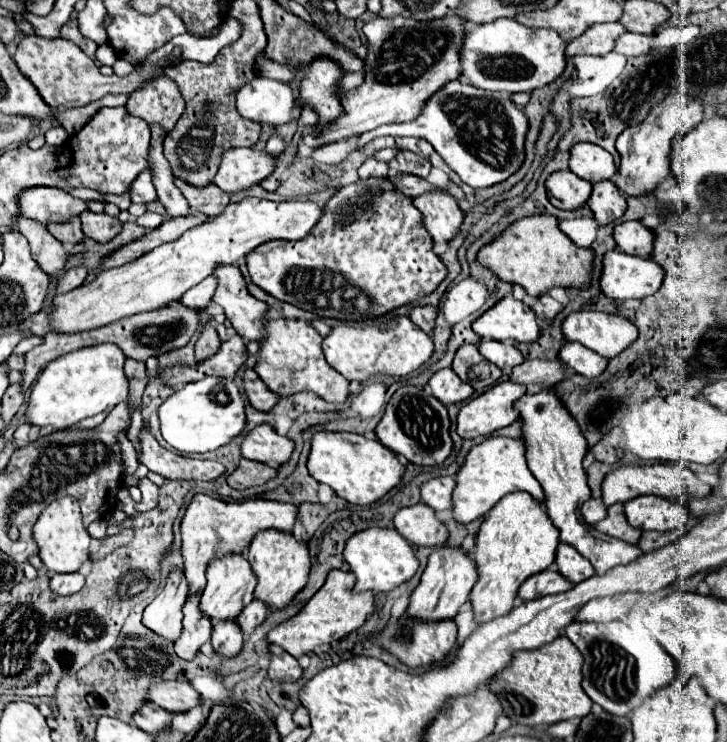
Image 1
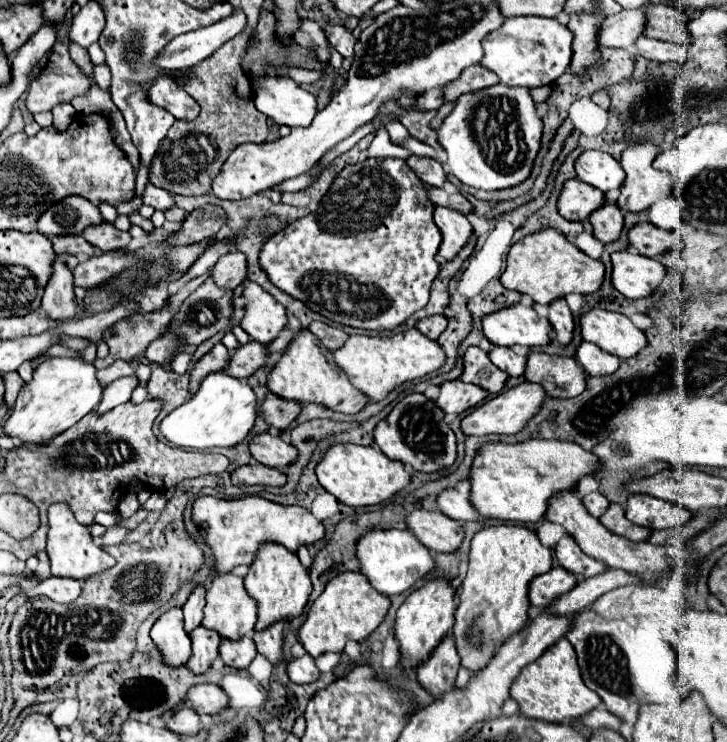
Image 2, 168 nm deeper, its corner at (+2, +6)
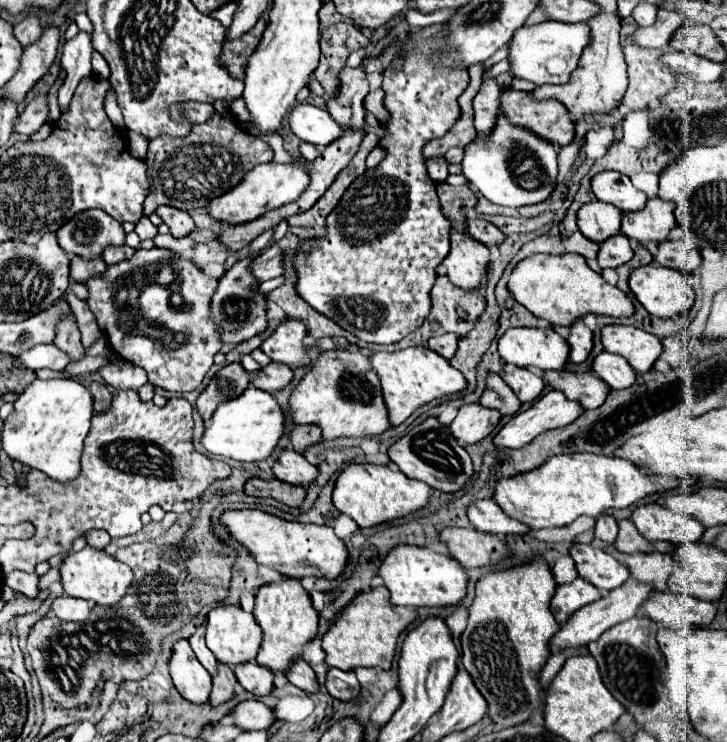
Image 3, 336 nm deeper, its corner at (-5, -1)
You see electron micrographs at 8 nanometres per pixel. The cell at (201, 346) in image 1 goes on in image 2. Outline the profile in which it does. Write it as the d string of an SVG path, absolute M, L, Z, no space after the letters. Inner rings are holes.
M217 342L201 360L195 362L195 366L191 370L191 386L189 386L189 392L195 392L197 390L197 384L201 382L201 378L205 378L211 372L219 372L221 368L225 368L225 360L227 358L229 358L227 348L221 342Z

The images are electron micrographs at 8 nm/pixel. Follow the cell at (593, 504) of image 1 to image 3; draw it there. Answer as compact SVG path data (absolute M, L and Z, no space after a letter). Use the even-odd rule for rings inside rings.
M600 515L600 519L596 519L596 535L594 537L602 545L614 545L614 541L618 537L616 519L610 517L610 515Z

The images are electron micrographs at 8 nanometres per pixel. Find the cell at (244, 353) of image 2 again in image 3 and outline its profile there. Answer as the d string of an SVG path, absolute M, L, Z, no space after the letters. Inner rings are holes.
M270 363L252 375L252 385L256 389L264 389L274 395L276 391L282 391L292 381L292 377L294 377L294 373L288 365Z

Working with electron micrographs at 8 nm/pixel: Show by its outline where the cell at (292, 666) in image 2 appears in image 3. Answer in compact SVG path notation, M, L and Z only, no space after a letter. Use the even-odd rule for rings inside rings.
M328 669L326 675L326 689L334 699L340 701L352 701L360 695L360 683L356 679L354 671L340 671L340 669Z

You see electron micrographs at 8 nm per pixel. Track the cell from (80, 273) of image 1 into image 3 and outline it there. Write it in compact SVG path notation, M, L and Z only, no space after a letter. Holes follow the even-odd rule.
M154 247L154 249L150 249L150 251L138 249L138 251L134 253L134 257L132 257L132 259L128 259L128 261L124 261L124 263L118 263L116 267L108 267L104 275L90 279L90 281L86 283L86 287L88 287L88 291L90 291L88 307L90 307L90 311L94 313L96 323L98 323L98 327L100 327L102 335L108 339L110 349L112 349L112 351L114 351L120 359L126 359L126 361L130 361L132 365L142 367L142 369L148 373L148 381L150 381L150 385L160 387L160 389L164 389L164 391L184 393L184 391L194 391L196 387L200 387L200 383L204 381L204 377L206 377L208 369L212 367L212 359L214 359L214 355L222 349L220 327L218 327L218 325L212 321L212 317L210 317L210 301L212 301L212 295L216 293L218 279L214 279L214 277L210 277L210 275L206 275L206 273L202 273L202 269L200 269L200 267L196 267L192 261L188 261L188 259L180 259L180 257L176 257L176 253L172 253L172 251L168 251L168 249L158 249L158 247ZM186 333L190 333L192 337L196 335L196 345L180 345L180 341L178 341L178 339L180 339L180 337L184 337Z

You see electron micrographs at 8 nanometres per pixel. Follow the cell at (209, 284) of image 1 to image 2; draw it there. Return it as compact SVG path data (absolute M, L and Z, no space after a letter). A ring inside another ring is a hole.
M231 250L225 256L221 256L213 266L213 272L209 274L209 278L221 290L235 290L245 276L247 276L245 256L241 256L241 252L237 250Z

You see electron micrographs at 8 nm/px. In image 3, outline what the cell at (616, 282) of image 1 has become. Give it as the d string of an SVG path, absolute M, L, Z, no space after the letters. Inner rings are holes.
M644 265L632 271L630 291L650 315L672 319L686 315L694 305L694 289L676 269Z

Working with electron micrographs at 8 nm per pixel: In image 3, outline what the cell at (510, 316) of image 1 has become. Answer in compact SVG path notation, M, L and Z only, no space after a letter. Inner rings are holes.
M512 329L498 339L498 353L514 367L562 371L568 363L568 343L552 329Z

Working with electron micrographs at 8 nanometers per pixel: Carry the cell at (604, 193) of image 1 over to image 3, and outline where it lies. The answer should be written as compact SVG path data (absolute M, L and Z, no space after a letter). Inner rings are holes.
M616 235L616 239L610 239L608 243L600 243L600 255L598 263L602 269L616 269L632 259L632 247L624 235Z

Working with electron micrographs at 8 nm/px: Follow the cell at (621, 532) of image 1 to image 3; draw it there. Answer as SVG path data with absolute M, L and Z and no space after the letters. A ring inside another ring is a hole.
M620 521L620 533L616 539L616 549L622 553L672 553L676 545L664 541L646 541L632 521Z

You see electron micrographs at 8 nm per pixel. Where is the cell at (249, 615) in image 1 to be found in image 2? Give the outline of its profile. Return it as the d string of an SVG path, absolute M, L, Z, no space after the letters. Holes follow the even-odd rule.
M283 622L271 624L265 630L255 630L253 632L253 642L257 646L257 652L261 652L271 664L281 662L281 644L283 644Z

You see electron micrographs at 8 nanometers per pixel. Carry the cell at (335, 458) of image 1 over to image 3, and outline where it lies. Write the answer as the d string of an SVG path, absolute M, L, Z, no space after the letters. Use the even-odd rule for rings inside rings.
M348 465L334 487L334 505L340 513L352 517L358 527L374 527L380 523L392 523L396 519L408 517L428 505L430 487L426 483L408 479L400 471L392 471L386 465Z

